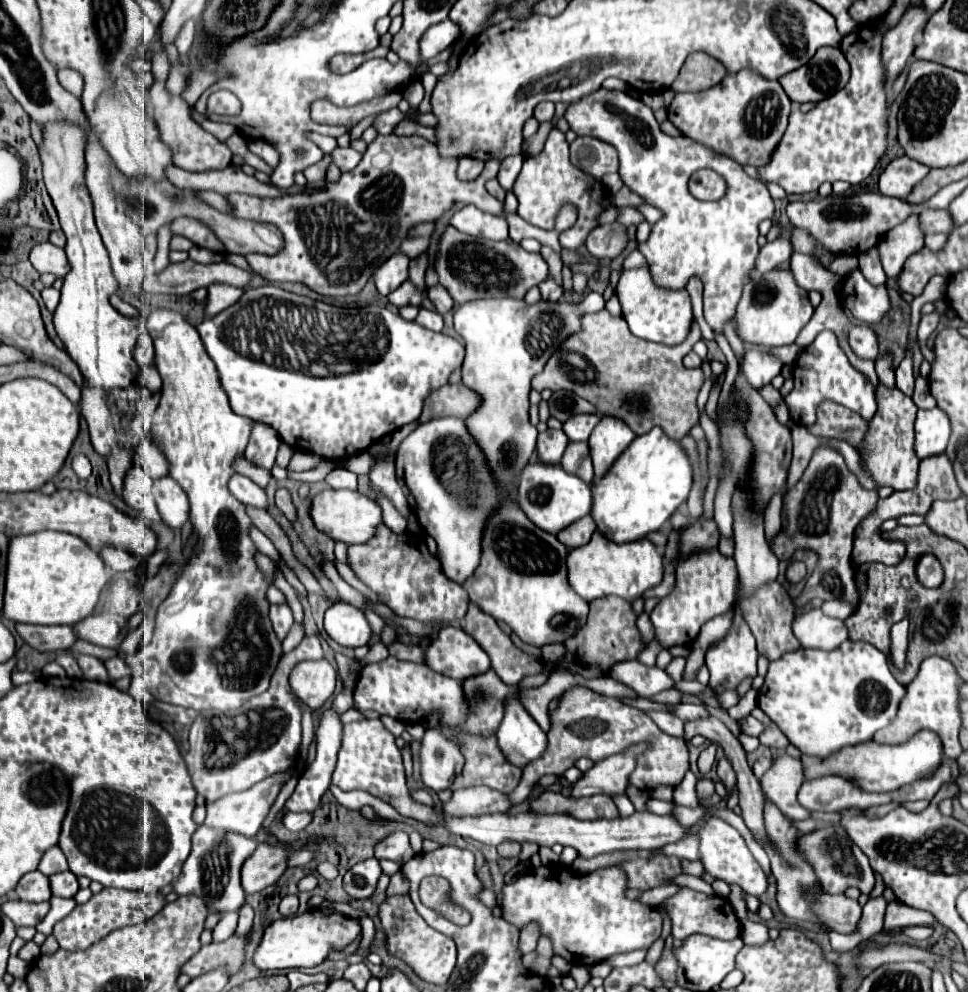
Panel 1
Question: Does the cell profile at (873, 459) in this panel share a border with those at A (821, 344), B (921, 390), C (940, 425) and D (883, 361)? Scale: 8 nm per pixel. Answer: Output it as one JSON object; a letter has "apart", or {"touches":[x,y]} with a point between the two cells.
{"A":{"touches":[876,406]},"B":{"touches":[914,402]},"C":{"touches":[914,436]},"D":{"touches":[886,385]}}

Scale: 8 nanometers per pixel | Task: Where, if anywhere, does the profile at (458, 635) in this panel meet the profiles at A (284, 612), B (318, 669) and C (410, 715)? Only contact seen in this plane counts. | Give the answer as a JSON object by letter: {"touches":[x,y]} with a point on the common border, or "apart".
{"A":"apart","B":"apart","C":{"touches":[441,673]}}

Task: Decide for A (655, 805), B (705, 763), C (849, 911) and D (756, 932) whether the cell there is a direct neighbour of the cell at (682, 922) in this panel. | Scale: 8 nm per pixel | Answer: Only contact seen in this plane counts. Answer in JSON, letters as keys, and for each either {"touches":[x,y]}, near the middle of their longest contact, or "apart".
{"A":"apart","B":"apart","C":"apart","D":{"touches":[740,929]}}

